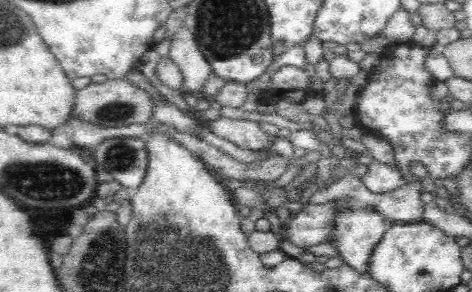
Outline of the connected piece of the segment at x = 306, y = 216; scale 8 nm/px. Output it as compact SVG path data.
M336 202L314 206L308 203L291 217L286 241L303 249L331 240L333 219L337 211Z

